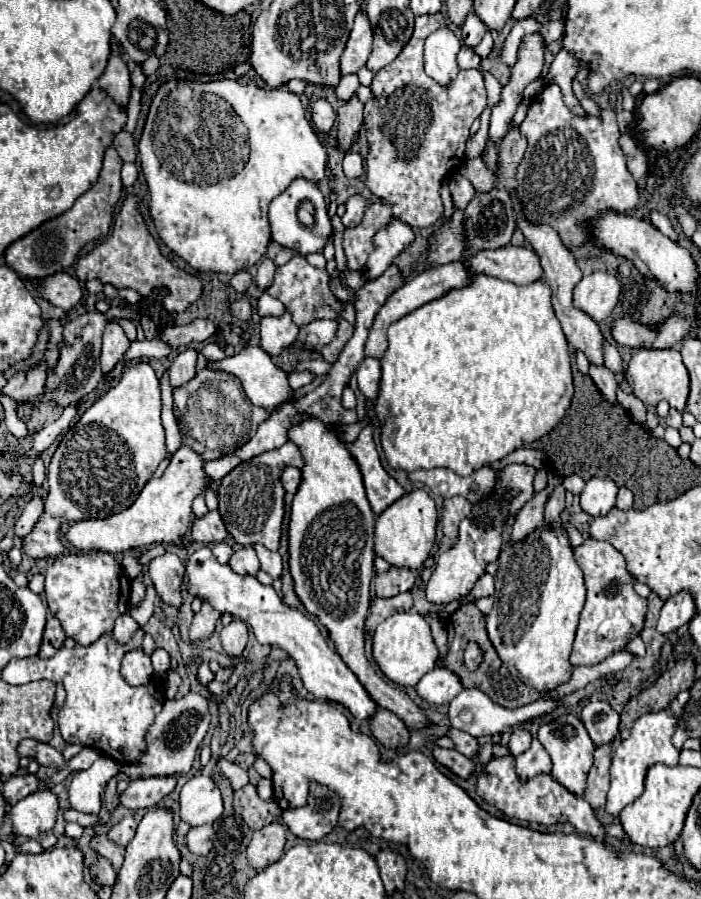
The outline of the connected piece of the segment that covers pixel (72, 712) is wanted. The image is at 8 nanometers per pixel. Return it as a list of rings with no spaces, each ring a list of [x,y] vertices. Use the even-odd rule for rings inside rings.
[[[102,635],[98,641],[86,647],[84,645],[74,645],[72,649],[60,647],[56,655],[50,659],[40,659],[38,655],[26,659],[12,659],[2,669],[2,681],[10,685],[22,685],[40,679],[62,683],[66,689],[66,701],[58,713],[58,727],[62,739],[66,743],[98,749],[102,751],[102,755],[116,759],[120,765],[134,763],[146,749],[144,735],[148,731],[148,725],[152,725],[154,717],[160,713],[164,705],[162,679],[154,677],[144,687],[130,687],[122,679],[122,675],[110,675],[110,657],[116,657],[118,661],[118,657],[124,657],[124,653],[128,653],[134,647],[136,643],[120,647],[110,635]]]

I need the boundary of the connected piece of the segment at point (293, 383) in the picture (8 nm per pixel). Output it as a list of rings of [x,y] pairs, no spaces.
[[[292,371],[290,373],[290,387],[300,389],[304,385],[310,385],[314,379],[316,379],[316,375],[312,371]]]

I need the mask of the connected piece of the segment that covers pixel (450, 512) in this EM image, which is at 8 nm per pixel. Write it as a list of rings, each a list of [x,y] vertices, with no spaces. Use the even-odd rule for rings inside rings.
[[[450,497],[450,499],[444,499],[444,505],[442,505],[442,531],[446,537],[458,537],[458,525],[460,521],[470,515],[470,503],[464,499],[464,497]]]

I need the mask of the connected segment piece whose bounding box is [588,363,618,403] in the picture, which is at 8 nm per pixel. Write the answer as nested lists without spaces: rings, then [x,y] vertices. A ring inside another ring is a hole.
[[[590,363],[590,371],[588,371],[588,375],[594,379],[594,383],[596,383],[596,387],[600,389],[600,393],[610,401],[610,403],[616,403],[616,377],[614,377],[614,373],[608,369],[608,367],[604,367],[604,365],[594,365],[594,363]]]

